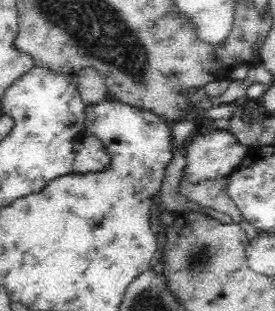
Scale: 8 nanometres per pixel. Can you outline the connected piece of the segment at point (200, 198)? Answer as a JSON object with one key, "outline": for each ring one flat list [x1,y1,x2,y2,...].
{"outline":[[224,178,201,181,197,184,182,180,179,192,190,202,212,207,216,211,228,214,234,223,239,224,242,221,241,211,238,210,228,192,224,190]]}

